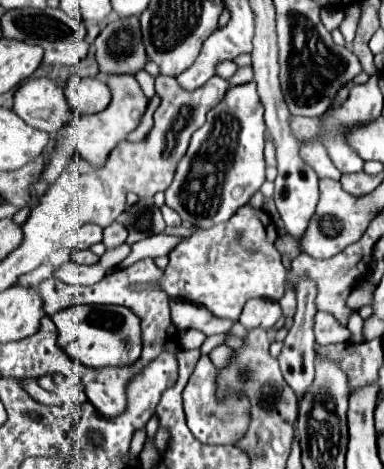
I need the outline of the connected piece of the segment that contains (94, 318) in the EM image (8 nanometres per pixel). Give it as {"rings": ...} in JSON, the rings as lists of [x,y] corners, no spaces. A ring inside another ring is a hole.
{"rings":[[[73,305],[55,313],[53,323],[57,327],[57,345],[63,353],[79,359],[85,367],[105,365],[129,365],[141,355],[141,327],[137,315],[121,305]]]}

